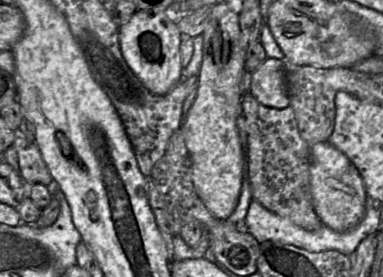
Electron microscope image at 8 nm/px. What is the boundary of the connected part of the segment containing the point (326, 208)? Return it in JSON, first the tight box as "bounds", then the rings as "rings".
{"bounds":[310,141,366,232],"rings":[[[328,141],[310,146],[310,190],[313,208],[323,225],[337,232],[354,228],[365,213],[366,190],[352,161]]]}

